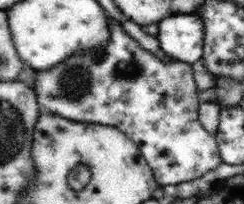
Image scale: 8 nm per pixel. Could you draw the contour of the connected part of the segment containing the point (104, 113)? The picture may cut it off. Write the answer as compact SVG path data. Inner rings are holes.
M112 18L109 20L109 32L110 40L105 46L105 55L102 56L103 59L101 61L93 60L90 55L70 56L70 60L66 60L64 64L58 64L56 68L52 68L52 70L48 70L48 72L38 72L38 76L36 76L36 80L38 80L38 90L36 90L36 92L38 92L38 102L42 104L42 108L48 110L50 115L60 116L62 119L116 127L120 132L126 134L130 140L133 140L137 144L143 158L146 159L147 163L151 166L151 170L155 176L155 182L160 186L188 182L188 180L200 178L200 176L205 172L208 172L208 170L214 170L214 168L220 166L223 160L220 156L217 138L212 133L208 132L199 121L199 88L194 81L194 69L192 69L192 66L179 61L174 62L174 64L163 64L160 60L157 60L152 53L140 48L138 42L130 38L130 35L122 29L122 25Z

